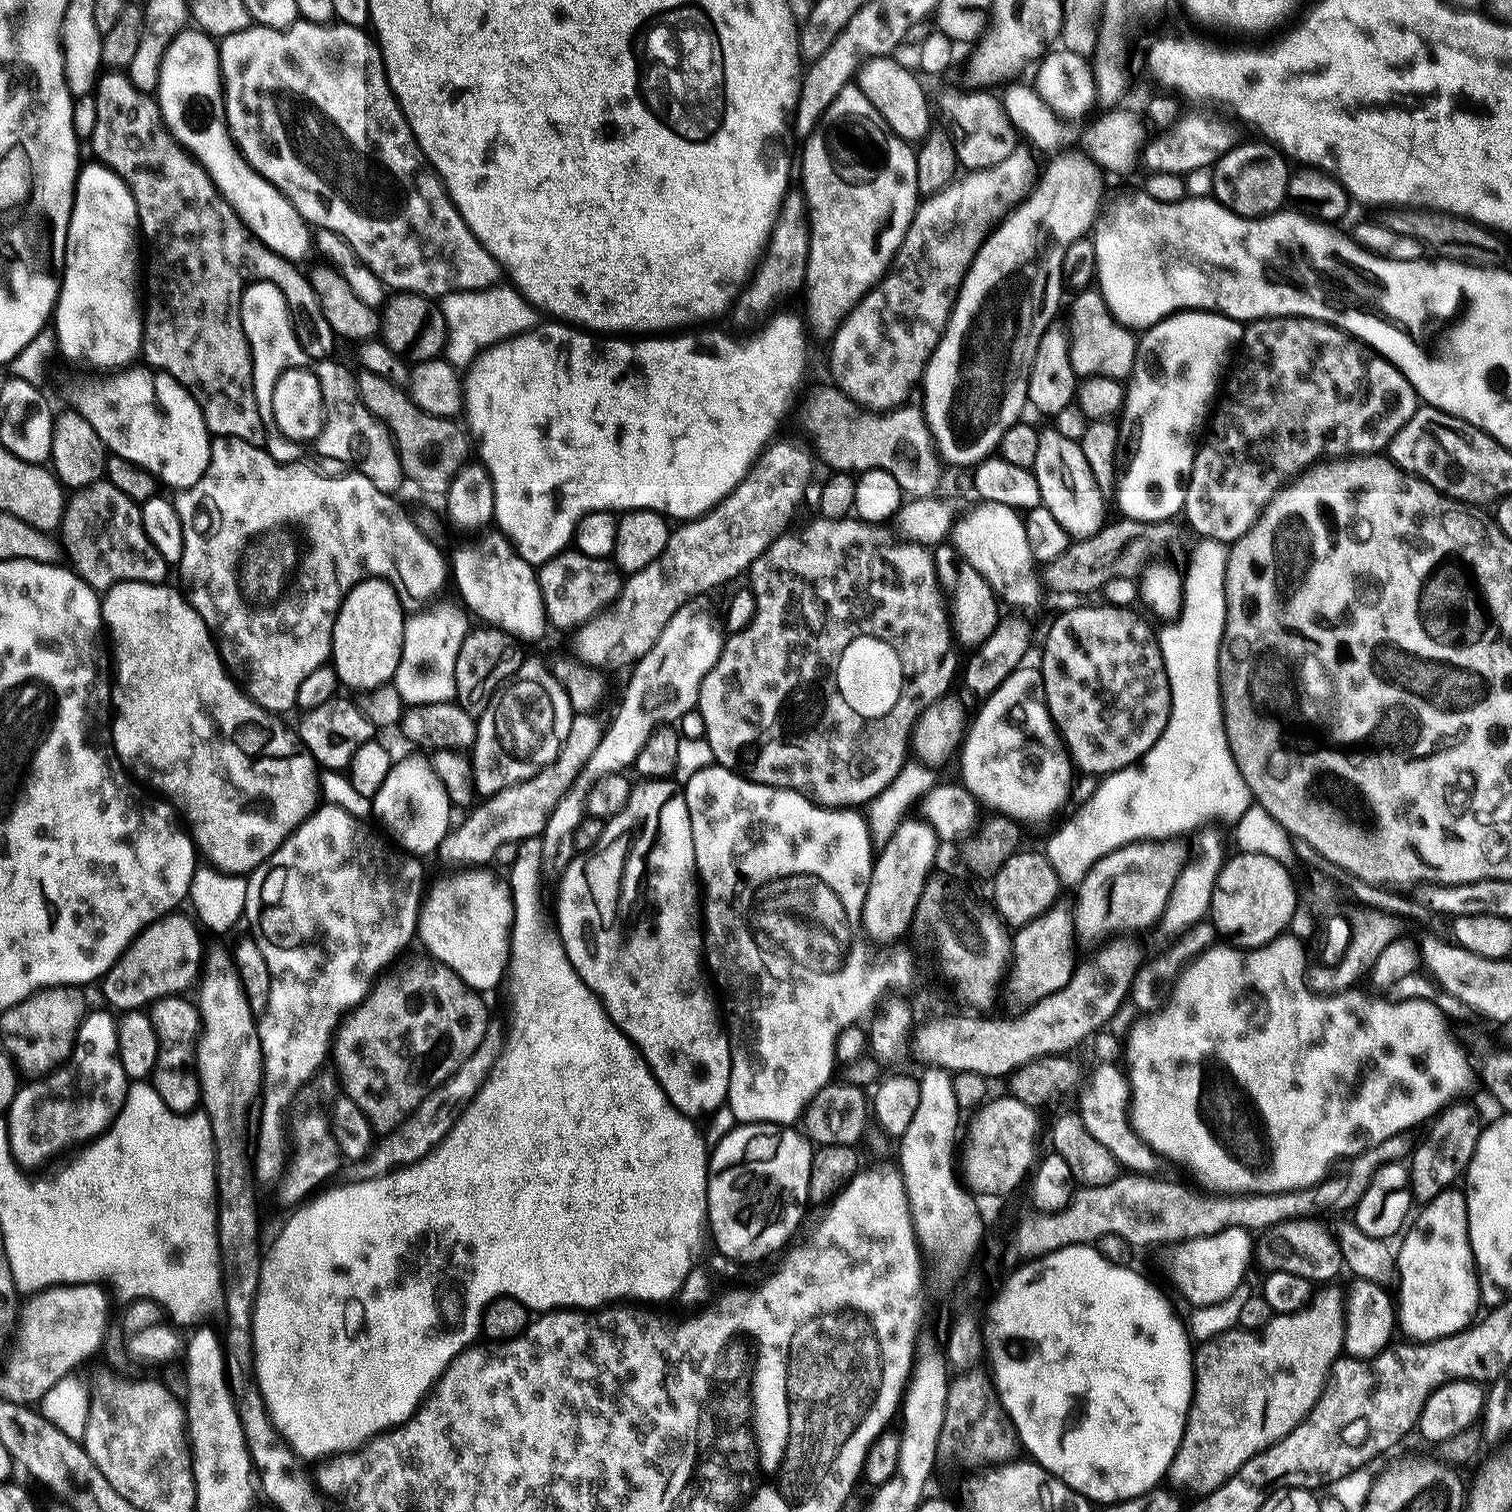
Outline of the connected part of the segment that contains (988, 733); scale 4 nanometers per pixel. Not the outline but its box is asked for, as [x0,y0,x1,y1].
[959,666,1074,824]

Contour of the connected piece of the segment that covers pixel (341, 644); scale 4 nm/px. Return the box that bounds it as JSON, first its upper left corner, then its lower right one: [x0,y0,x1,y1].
[331,576,406,690]

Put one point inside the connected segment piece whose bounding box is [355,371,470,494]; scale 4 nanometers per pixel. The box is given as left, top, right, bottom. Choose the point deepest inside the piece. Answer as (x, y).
(432, 449)

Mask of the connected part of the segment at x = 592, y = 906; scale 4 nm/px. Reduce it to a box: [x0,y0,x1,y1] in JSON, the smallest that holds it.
[554,778,732,1118]

